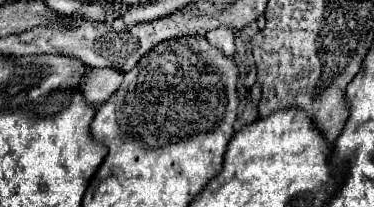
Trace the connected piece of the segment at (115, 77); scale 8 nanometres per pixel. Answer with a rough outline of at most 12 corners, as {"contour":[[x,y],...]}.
{"contour":[[90,67],[80,91],[100,107],[118,91],[124,73],[112,67]]}

